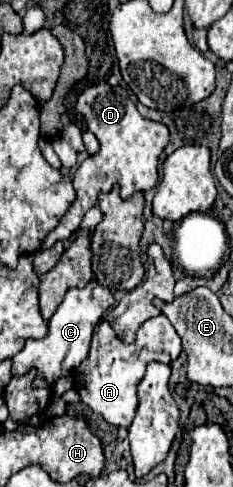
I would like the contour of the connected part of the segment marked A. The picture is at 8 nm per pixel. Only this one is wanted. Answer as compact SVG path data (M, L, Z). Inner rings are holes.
M159 314L145 321L137 332L137 342L135 344L125 344L121 342L115 334L113 328L101 320L95 326L93 342L89 356L81 362L81 366L73 372L73 382L79 390L81 400L99 416L103 416L109 424L113 426L129 426L135 418L137 410L137 384L141 382L145 374L145 366L149 362L163 362L171 364L182 352L181 340L167 320L167 316ZM163 346L163 350L157 350Z

